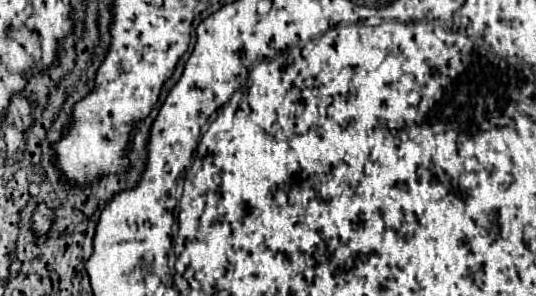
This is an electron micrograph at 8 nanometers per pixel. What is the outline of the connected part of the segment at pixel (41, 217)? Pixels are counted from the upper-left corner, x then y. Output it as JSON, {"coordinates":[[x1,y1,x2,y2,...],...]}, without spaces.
{"coordinates":[[40,204,34,214,34,234,38,236,38,240,46,240,52,222,54,222,54,212,46,204]]}

